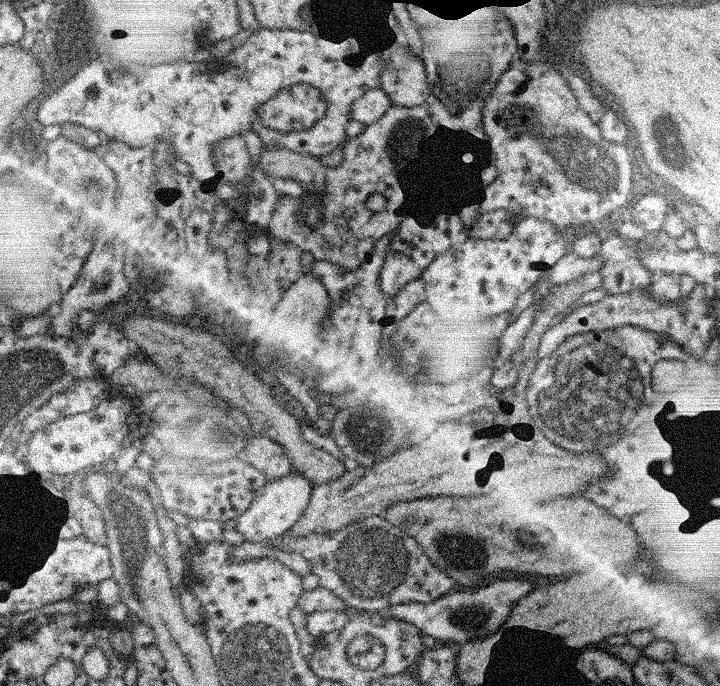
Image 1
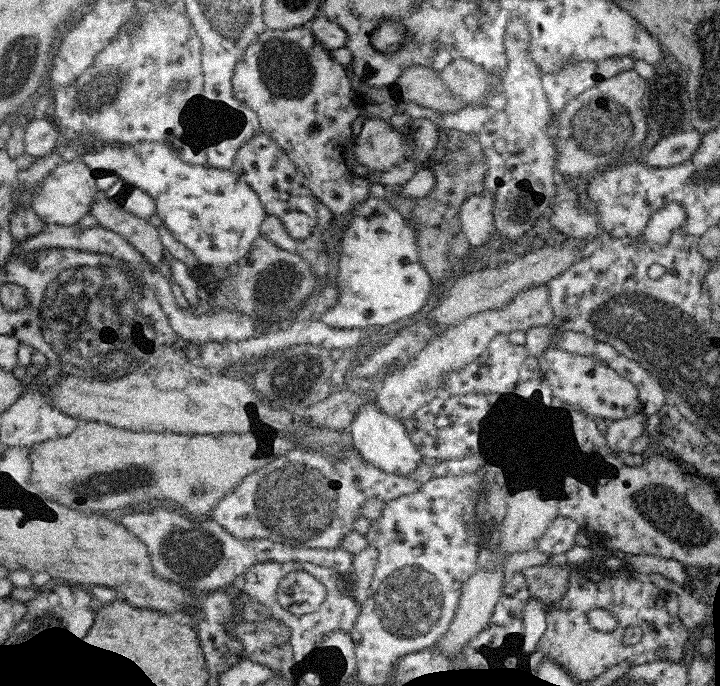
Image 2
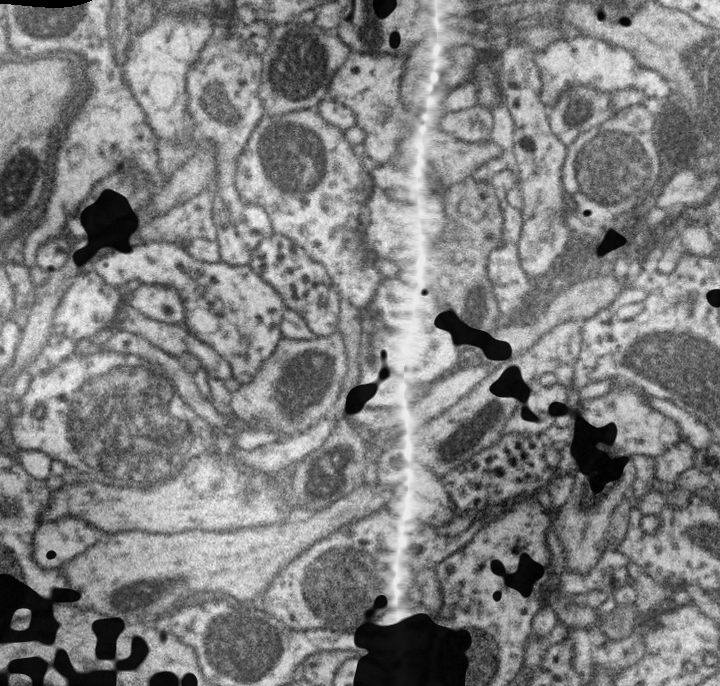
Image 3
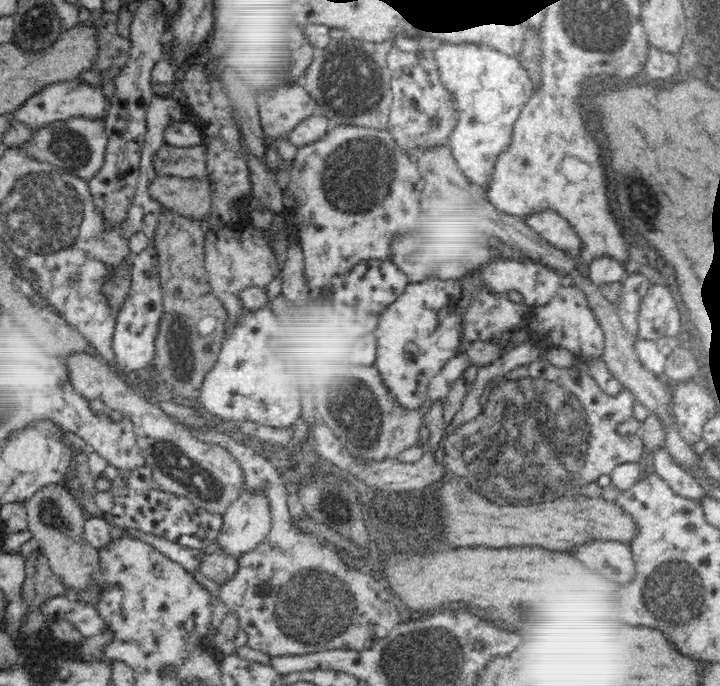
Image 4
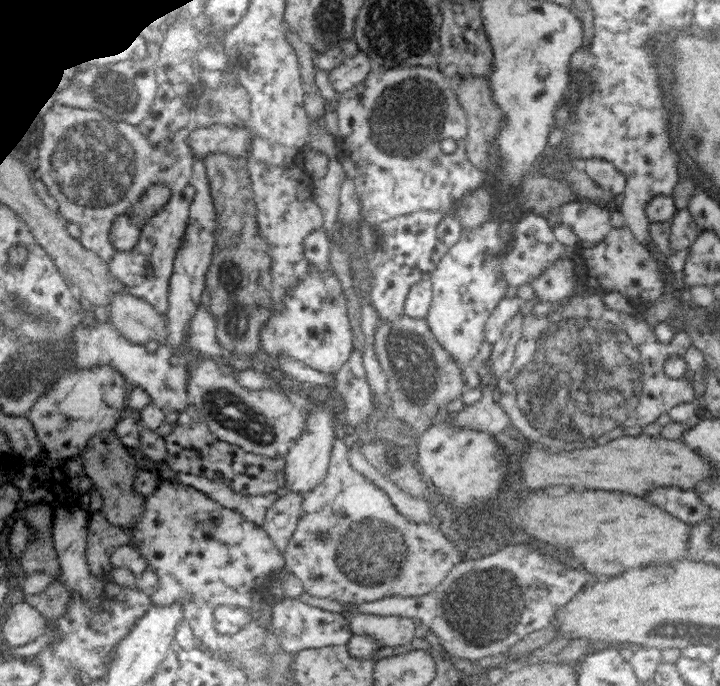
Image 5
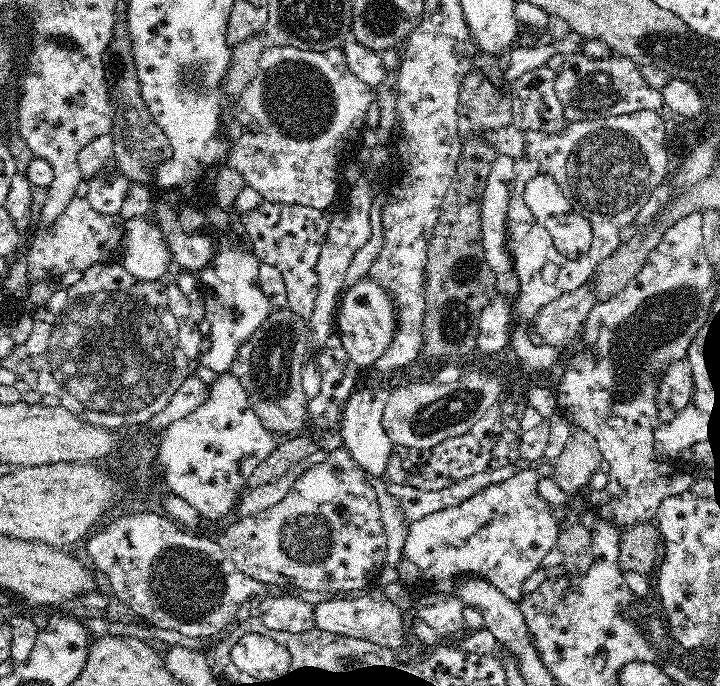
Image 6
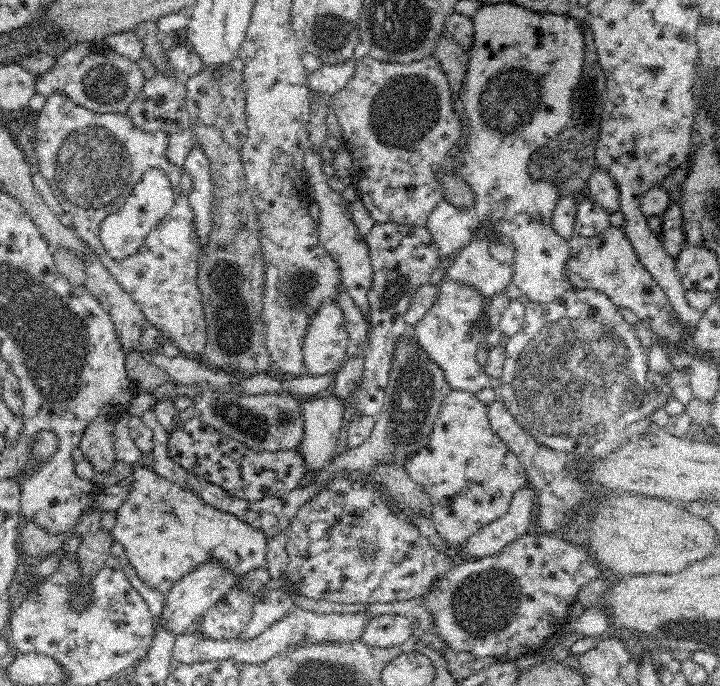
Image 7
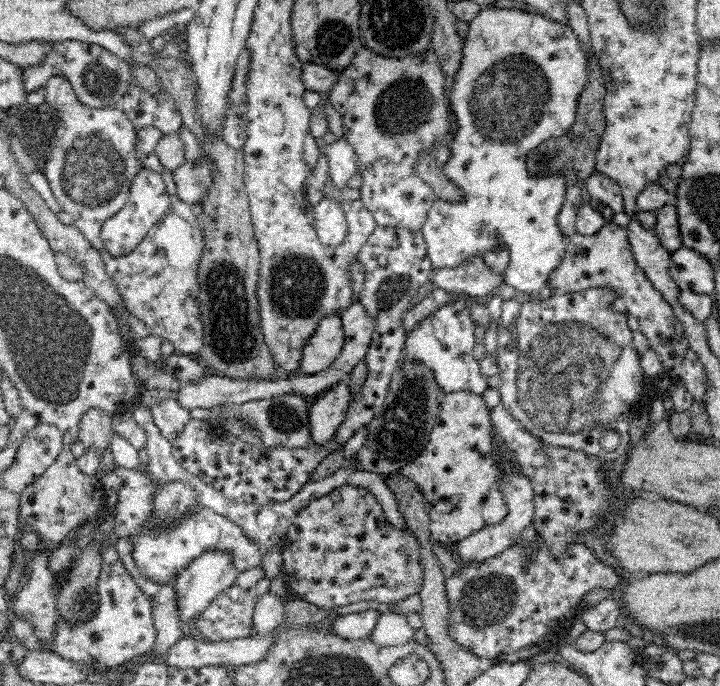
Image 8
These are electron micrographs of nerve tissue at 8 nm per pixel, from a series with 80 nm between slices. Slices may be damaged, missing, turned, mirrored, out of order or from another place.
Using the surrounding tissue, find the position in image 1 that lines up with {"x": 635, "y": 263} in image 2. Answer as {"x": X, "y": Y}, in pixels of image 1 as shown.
{"x": 35, "y": 318}

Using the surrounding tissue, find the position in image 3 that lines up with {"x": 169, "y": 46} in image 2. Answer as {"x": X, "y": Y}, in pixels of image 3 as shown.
{"x": 172, "y": 147}

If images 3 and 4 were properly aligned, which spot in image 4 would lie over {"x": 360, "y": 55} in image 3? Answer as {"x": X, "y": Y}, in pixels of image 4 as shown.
{"x": 290, "y": 76}

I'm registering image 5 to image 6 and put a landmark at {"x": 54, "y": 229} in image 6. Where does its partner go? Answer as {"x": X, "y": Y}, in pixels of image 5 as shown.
{"x": 641, "y": 260}

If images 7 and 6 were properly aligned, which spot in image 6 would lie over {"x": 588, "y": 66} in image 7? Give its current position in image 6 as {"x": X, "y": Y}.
{"x": 119, "y": 39}

